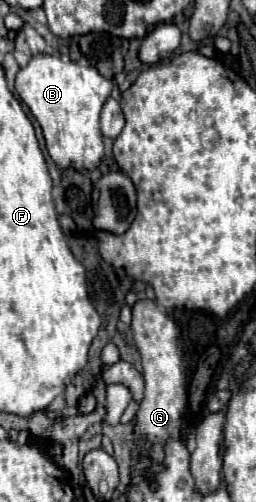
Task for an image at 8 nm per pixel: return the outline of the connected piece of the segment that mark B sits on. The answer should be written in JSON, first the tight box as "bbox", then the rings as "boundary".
{"bbox":[16,55,114,170],"boundary":[[[69,55],[32,56],[30,64],[20,68],[16,76],[16,90],[22,102],[40,122],[46,148],[54,164],[62,170],[94,170],[98,168],[104,146],[100,132],[100,110],[110,96],[114,82],[100,76],[96,67],[70,60]]]}

